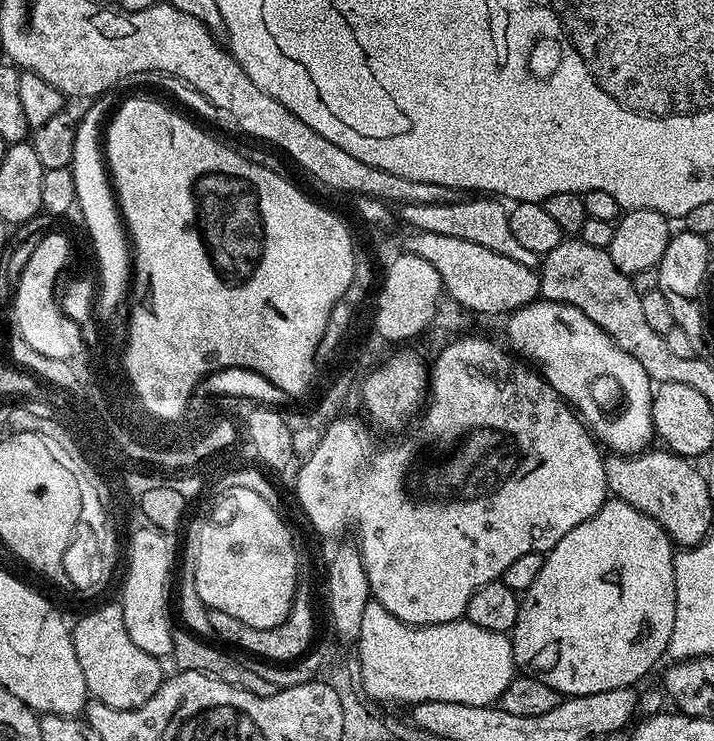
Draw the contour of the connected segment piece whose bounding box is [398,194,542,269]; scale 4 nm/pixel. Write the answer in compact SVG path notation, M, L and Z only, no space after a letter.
M476 194L472 200L457 198L448 204L401 204L398 208L399 219L409 224L409 229L426 234L446 235L462 238L463 241L474 242L475 245L486 246L497 254L506 255L522 266L535 269L542 257L534 254L534 250L526 250L526 246L518 243L514 233L510 231L508 208L499 199L488 194Z

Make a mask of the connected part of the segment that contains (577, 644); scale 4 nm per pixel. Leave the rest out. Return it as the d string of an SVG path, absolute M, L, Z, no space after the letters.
M615 498L609 499L602 506L602 510L598 510L598 514L594 514L594 518L574 526L574 530L570 530L570 534L566 534L566 538L562 538L547 552L542 570L538 573L538 578L534 578L534 582L530 582L530 586L519 597L518 618L514 622L510 633L512 653L516 659L517 669L525 676L538 678L538 682L544 682L546 686L550 686L564 698L599 694L602 691L613 690L618 687L639 685L639 680L660 659L665 659L668 643L670 642L670 633L674 631L676 595L674 594L673 555L674 545L672 540L666 534L666 530L662 530L662 526L658 526L658 522L654 522L654 518L634 510L634 506L630 506L626 502Z

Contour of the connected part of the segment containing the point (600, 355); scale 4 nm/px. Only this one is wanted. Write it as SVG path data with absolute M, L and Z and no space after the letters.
M537 298L528 305L512 312L507 317L508 340L511 351L523 358L535 371L544 377L550 386L567 404L572 405L589 432L609 453L635 456L647 449L654 440L652 431L652 393L654 381L642 370L642 364L630 358L622 346L605 334L580 310L569 304L559 304L553 300Z

